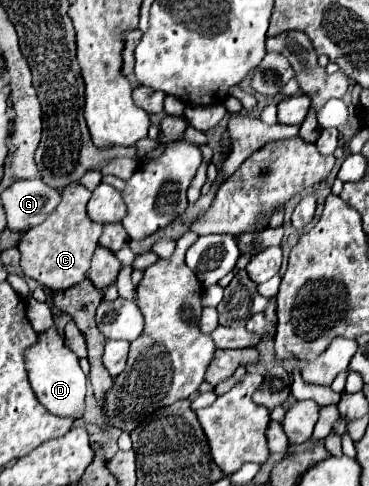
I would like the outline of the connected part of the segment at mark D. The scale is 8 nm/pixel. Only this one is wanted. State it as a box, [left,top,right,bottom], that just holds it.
[27,330,87,420]

